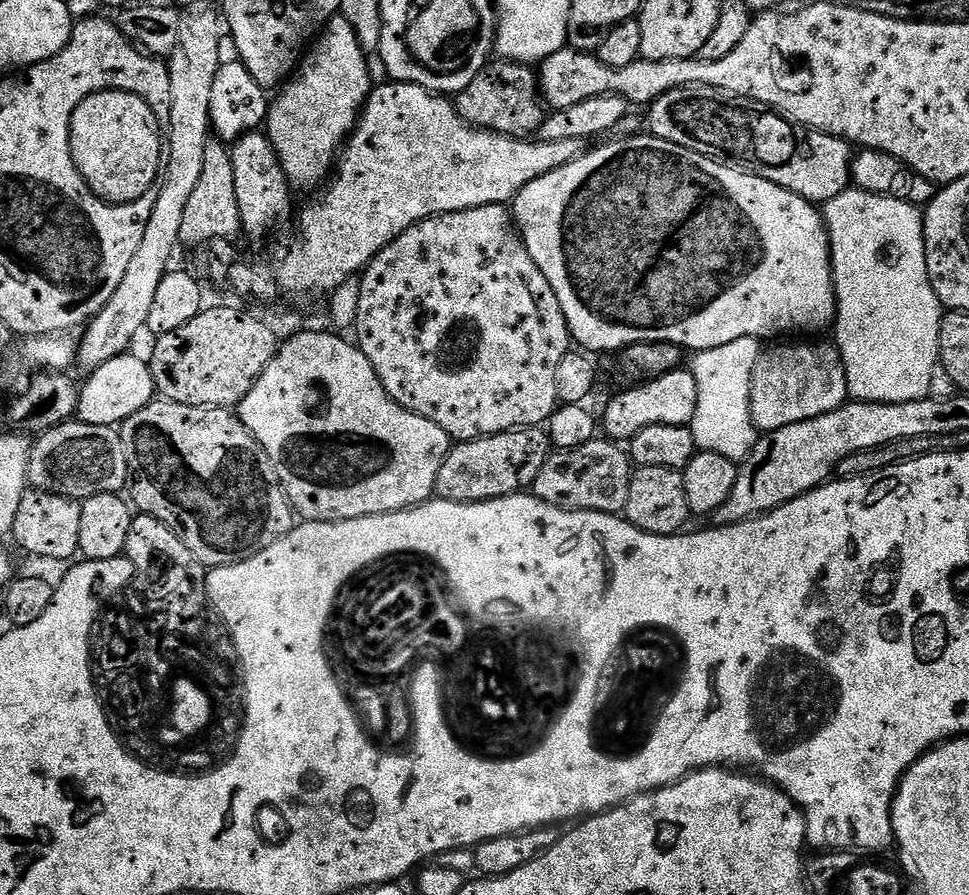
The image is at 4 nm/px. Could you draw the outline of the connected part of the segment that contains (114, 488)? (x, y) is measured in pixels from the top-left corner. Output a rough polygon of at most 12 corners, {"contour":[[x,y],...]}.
{"contour":[[76,418],[32,445],[33,489],[83,502],[129,487],[115,427]]}

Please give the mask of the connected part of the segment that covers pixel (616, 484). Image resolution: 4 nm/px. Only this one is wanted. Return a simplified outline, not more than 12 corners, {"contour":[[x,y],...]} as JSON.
{"contour":[[594,438],[553,451],[531,495],[571,512],[623,513],[634,465]]}

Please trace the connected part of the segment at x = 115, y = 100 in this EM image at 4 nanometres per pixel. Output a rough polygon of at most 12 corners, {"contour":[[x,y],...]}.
{"contour":[[108,89],[71,116],[71,156],[99,198],[128,204],[164,164],[141,93]]}

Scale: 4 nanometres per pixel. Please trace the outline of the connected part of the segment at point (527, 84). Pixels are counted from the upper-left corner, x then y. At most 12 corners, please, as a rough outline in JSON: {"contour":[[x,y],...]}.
{"contour":[[493,59],[454,103],[467,124],[531,137],[544,124],[538,76]]}

